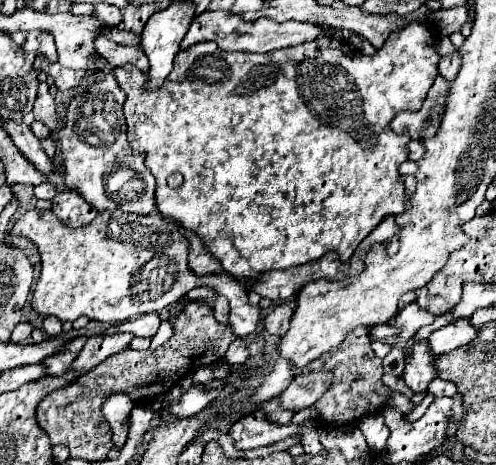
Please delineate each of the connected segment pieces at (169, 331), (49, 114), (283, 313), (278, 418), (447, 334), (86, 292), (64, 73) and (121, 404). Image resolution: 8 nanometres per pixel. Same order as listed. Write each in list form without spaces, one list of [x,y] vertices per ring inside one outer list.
[[[163,321],[158,329],[157,334],[153,337],[150,345],[151,350],[156,350],[162,343],[168,341],[173,335],[173,328],[169,321]]]
[[[40,82],[40,86],[38,86],[38,96],[36,96],[32,112],[34,112],[36,120],[40,120],[44,126],[48,126],[50,130],[56,128],[55,102],[54,98],[50,96],[50,92],[48,92],[48,84],[46,82]]]
[[[290,298],[290,300],[286,300],[286,302],[278,304],[274,310],[270,311],[268,318],[264,320],[266,330],[268,330],[270,334],[274,334],[274,336],[284,334],[284,332],[288,330],[290,316],[292,316],[292,312],[294,312],[295,308],[296,300],[294,300],[294,298]]]
[[[270,400],[270,402],[264,402],[260,406],[260,410],[266,414],[266,418],[272,422],[272,424],[288,424],[290,418],[294,416],[294,412],[290,410],[282,410],[278,400]]]
[[[458,318],[454,324],[444,326],[440,330],[436,330],[434,334],[430,334],[428,342],[430,342],[430,350],[434,354],[446,354],[458,346],[466,346],[470,340],[474,340],[478,336],[478,326],[474,326],[470,322],[470,318]]]
[[[32,208],[32,210],[20,214],[20,218],[14,222],[10,234],[26,236],[38,246],[38,252],[42,258],[42,274],[40,274],[34,294],[32,294],[32,308],[40,316],[56,316],[62,322],[66,322],[66,320],[74,322],[78,316],[88,316],[88,318],[100,320],[100,322],[122,322],[132,316],[142,316],[146,312],[158,312],[158,310],[174,304],[176,300],[180,300],[182,294],[186,294],[188,290],[192,290],[196,286],[208,286],[214,292],[228,298],[228,302],[230,302],[228,326],[230,326],[230,330],[234,330],[234,336],[252,334],[260,320],[260,308],[248,304],[248,292],[234,276],[228,276],[226,272],[198,276],[190,270],[188,238],[184,238],[184,234],[180,234],[180,228],[176,226],[176,222],[172,222],[160,214],[138,216],[138,214],[126,214],[122,210],[106,210],[106,212],[100,212],[94,218],[94,222],[72,230],[68,226],[62,226],[62,222],[52,214],[52,210]]]
[[[54,62],[48,70],[48,74],[52,76],[54,80],[54,86],[64,92],[64,90],[70,90],[70,88],[76,88],[80,84],[80,80],[84,78],[84,70],[70,70],[70,68],[64,68],[60,66],[58,62]]]
[[[125,393],[110,396],[102,406],[102,414],[109,422],[115,446],[122,448],[128,436],[126,419],[130,415],[134,404]]]

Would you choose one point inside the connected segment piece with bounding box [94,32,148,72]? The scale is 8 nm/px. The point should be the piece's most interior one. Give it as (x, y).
(117, 55)

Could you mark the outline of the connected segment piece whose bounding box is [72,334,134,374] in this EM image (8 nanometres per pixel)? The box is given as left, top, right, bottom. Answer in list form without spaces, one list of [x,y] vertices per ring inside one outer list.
[[[112,334],[112,336],[90,336],[82,348],[82,352],[78,354],[76,362],[72,364],[72,370],[76,374],[86,374],[88,370],[92,370],[94,366],[98,366],[102,360],[106,360],[108,356],[128,348],[130,340],[134,338],[134,334]]]

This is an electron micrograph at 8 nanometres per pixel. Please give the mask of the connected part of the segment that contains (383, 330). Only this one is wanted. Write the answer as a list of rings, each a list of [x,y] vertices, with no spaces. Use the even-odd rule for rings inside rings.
[[[378,324],[370,327],[369,336],[373,339],[383,339],[386,337],[396,337],[400,334],[400,330],[396,330],[392,325]]]

